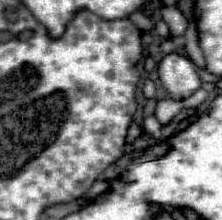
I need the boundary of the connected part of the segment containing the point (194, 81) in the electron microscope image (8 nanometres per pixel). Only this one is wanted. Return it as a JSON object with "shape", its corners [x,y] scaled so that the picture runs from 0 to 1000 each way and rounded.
{"shape":[[[748,241],[712,295],[721,368],[757,423],[757,441],[811,459],[856,441],[883,405],[901,405],[901,350],[874,314],[874,286],[811,241]]]}

